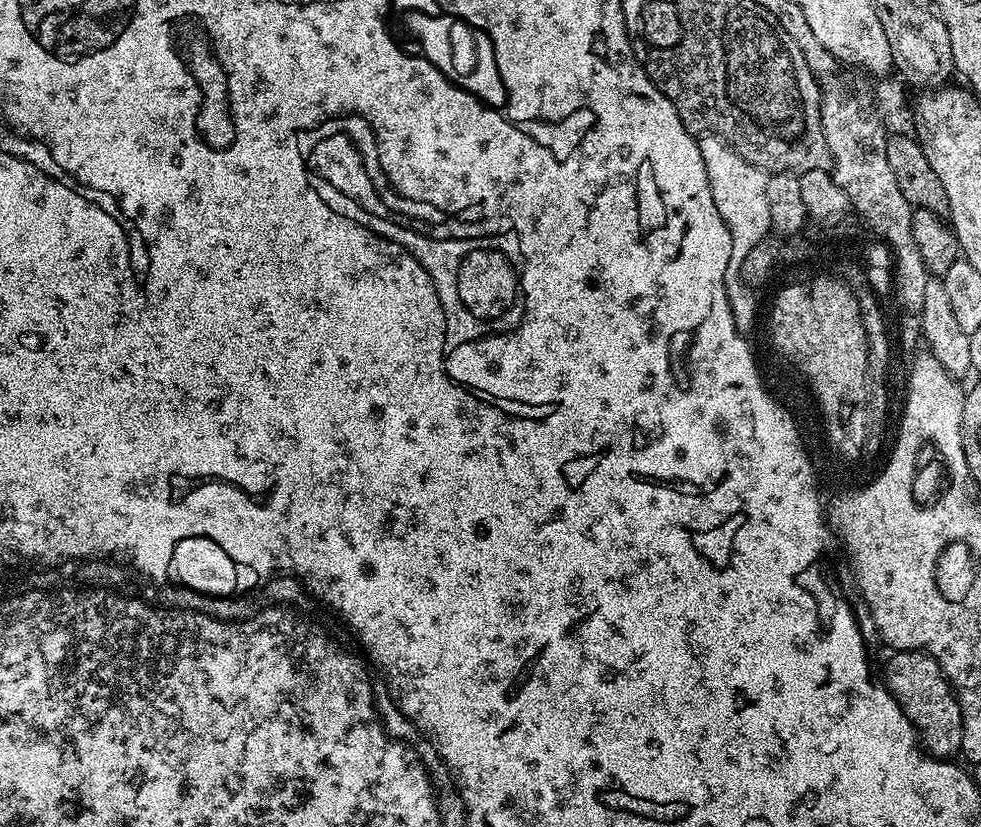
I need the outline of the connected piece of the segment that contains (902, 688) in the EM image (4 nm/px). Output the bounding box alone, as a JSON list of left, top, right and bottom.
[884,651,962,760]

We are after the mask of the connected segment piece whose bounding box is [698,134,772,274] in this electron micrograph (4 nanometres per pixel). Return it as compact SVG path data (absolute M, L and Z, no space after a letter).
M701 135L698 143L702 162L706 166L706 178L710 182L714 206L718 206L718 214L722 214L730 230L732 257L728 263L728 270L729 273L736 274L739 273L740 264L746 258L746 254L750 253L754 246L764 242L772 232L770 205L766 199L769 173L743 160L725 140L720 140L717 136Z

